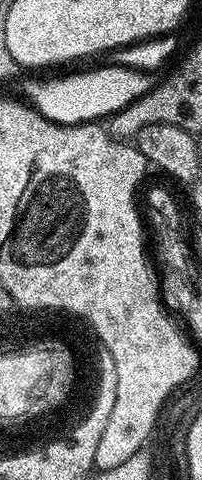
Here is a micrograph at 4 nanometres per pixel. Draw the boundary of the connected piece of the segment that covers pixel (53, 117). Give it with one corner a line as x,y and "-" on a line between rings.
102,64
100,68
48,81
28,80
22,86
21,97
47,120
56,124
85,124
107,119
128,108
138,98
144,97
157,82
157,77
151,71

